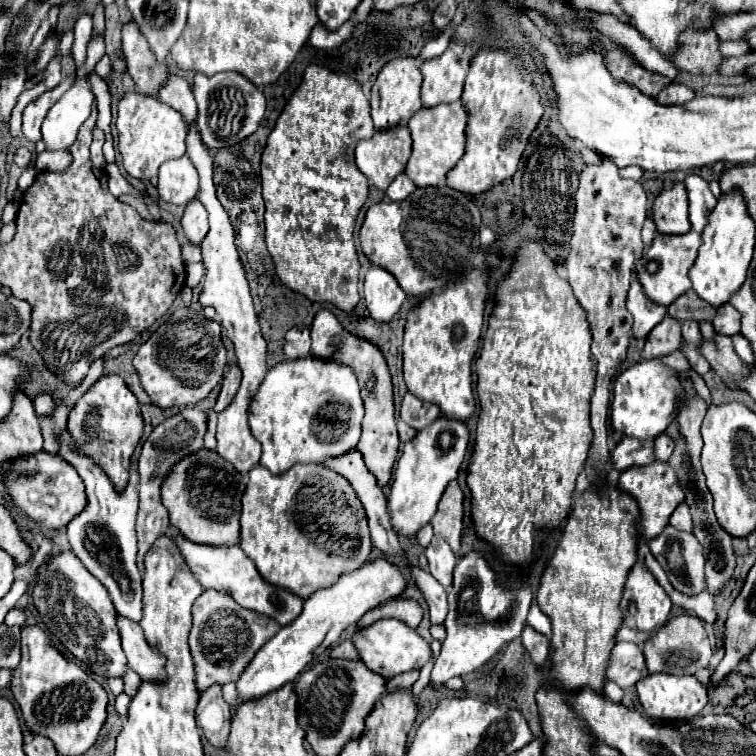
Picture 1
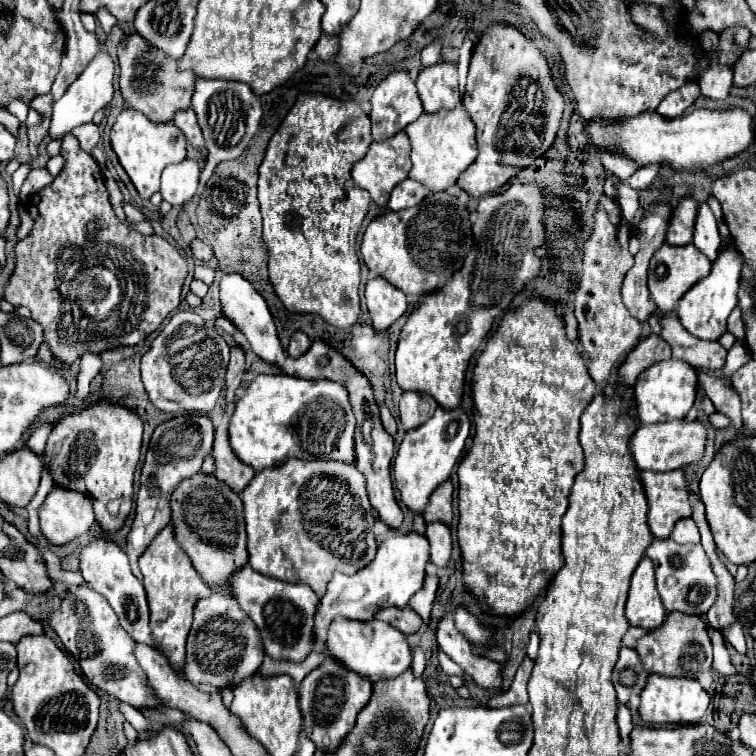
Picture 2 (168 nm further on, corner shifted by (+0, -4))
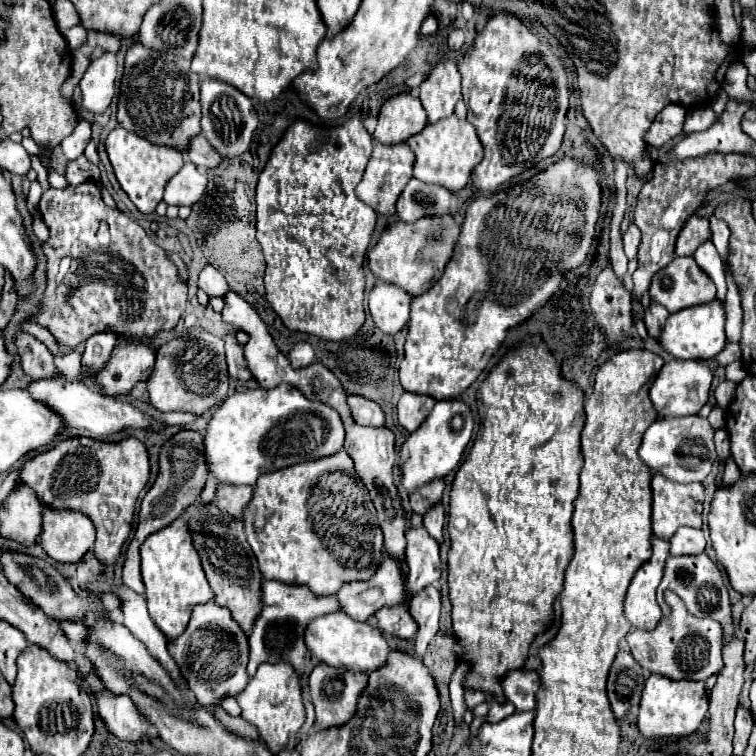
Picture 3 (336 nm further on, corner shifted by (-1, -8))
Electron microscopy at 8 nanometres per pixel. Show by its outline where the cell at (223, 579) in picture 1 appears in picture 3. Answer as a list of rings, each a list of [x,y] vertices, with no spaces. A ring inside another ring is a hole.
[[[262,580],[262,612],[258,614],[252,632],[250,632],[250,662],[248,662],[248,674],[254,676],[258,666],[262,662],[288,662],[296,668],[300,682],[302,682],[302,698],[304,698],[304,706],[306,706],[306,722],[300,728],[300,740],[310,736],[312,724],[314,724],[314,706],[308,698],[308,688],[306,688],[306,680],[300,672],[300,668],[306,662],[308,650],[304,646],[304,630],[308,626],[308,622],[312,622],[314,618],[322,616],[322,614],[330,614],[340,610],[338,606],[338,598],[336,596],[316,596],[308,586],[294,586],[294,584],[284,584],[284,582],[276,582],[276,580]]]

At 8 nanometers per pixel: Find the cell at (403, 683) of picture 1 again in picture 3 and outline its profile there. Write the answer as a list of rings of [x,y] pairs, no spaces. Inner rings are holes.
[[[436,586],[424,588],[420,594],[416,594],[408,602],[408,608],[410,608],[410,614],[414,616],[414,620],[418,622],[414,652],[416,652],[416,656],[422,656],[430,644],[430,638],[434,638],[438,632],[440,608],[442,608],[438,588]]]

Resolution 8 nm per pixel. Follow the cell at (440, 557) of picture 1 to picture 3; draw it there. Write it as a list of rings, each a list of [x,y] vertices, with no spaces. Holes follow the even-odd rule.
[[[436,504],[436,506],[424,516],[424,528],[428,530],[428,534],[430,534],[434,540],[444,542],[444,524],[446,524],[444,508],[442,508],[442,504]]]

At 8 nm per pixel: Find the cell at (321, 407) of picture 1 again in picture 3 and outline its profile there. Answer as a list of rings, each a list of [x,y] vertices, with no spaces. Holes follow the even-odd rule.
[[[280,384],[270,390],[256,388],[228,396],[204,432],[204,452],[220,484],[254,486],[266,472],[344,450],[344,432],[340,414],[332,406],[308,400],[300,390]]]

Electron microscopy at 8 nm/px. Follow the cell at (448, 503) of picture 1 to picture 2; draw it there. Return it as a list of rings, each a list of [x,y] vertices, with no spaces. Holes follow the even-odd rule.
[[[449,480],[437,486],[437,490],[433,490],[433,494],[429,496],[429,504],[425,508],[425,516],[423,516],[425,522],[433,522],[433,520],[441,520],[445,524],[451,522],[451,516],[453,516],[451,494],[453,494],[453,484]]]

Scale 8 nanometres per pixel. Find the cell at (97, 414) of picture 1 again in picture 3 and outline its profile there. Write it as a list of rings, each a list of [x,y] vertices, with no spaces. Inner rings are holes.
[[[84,436],[64,438],[48,452],[36,454],[26,460],[18,482],[28,484],[36,490],[42,504],[52,508],[72,508],[84,512],[96,526],[94,554],[102,564],[114,564],[120,556],[126,534],[132,530],[134,510],[138,494],[148,482],[150,466],[146,446],[138,438],[124,438],[120,442],[104,442]],[[102,506],[110,508],[110,518],[114,522],[112,530],[104,526]]]

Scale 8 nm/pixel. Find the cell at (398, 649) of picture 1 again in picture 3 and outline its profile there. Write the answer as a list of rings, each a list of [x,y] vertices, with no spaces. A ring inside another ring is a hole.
[[[332,612],[312,620],[306,628],[306,646],[320,662],[328,666],[338,666],[366,674],[386,666],[386,658],[390,652],[388,640],[376,626],[372,626],[370,622],[356,622],[344,612]]]

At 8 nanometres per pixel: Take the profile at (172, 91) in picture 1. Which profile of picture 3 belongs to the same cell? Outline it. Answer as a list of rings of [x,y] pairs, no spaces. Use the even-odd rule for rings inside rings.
[[[202,134],[190,140],[190,150],[186,154],[198,168],[216,168],[222,162],[222,156],[206,142]]]

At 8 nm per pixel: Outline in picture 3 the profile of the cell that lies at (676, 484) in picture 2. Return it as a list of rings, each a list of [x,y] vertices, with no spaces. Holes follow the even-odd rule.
[[[662,474],[652,476],[652,530],[670,540],[680,526],[702,526],[704,488],[698,482],[678,484]]]

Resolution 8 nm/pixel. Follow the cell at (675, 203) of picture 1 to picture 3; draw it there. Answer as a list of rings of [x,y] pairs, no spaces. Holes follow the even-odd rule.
[[[692,214],[676,240],[676,256],[692,256],[696,248],[710,238],[708,218]]]

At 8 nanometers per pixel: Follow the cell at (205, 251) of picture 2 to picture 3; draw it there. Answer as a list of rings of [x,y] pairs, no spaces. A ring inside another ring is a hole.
[[[206,264],[202,270],[200,270],[200,276],[198,276],[198,286],[208,294],[208,296],[224,296],[230,288],[224,280],[224,276],[212,266],[212,264]]]

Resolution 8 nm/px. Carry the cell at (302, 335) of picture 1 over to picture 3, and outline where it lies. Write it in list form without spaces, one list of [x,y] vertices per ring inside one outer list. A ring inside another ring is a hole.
[[[298,342],[298,344],[290,350],[288,358],[290,358],[292,368],[302,368],[302,366],[308,366],[310,362],[316,360],[316,358],[314,358],[314,350],[312,350],[312,346],[310,346],[308,342]]]

